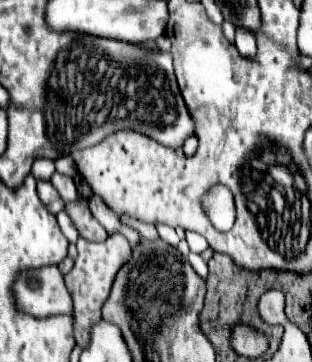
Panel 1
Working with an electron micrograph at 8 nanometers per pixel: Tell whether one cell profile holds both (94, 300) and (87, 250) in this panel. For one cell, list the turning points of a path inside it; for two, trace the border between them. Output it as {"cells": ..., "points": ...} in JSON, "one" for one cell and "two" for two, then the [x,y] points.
{"cells":"one","points":[[93,277]]}

